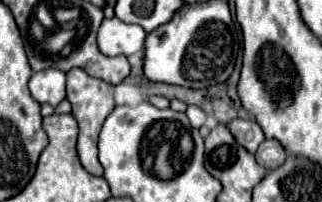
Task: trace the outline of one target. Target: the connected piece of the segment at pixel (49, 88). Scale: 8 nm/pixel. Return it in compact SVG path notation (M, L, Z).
M43 69L31 75L29 91L35 101L59 105L65 99L65 73L59 69Z

